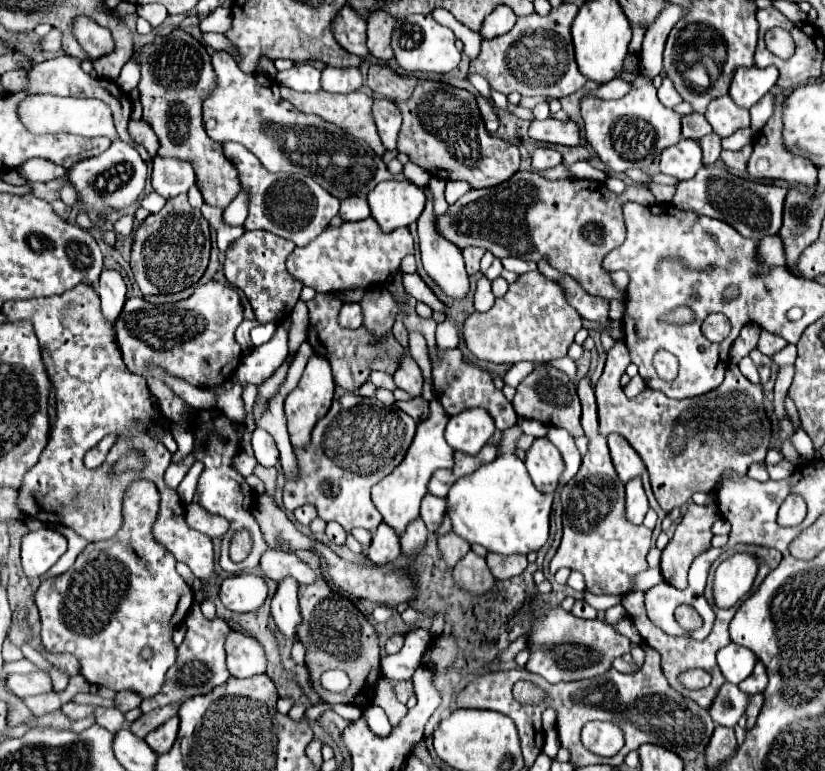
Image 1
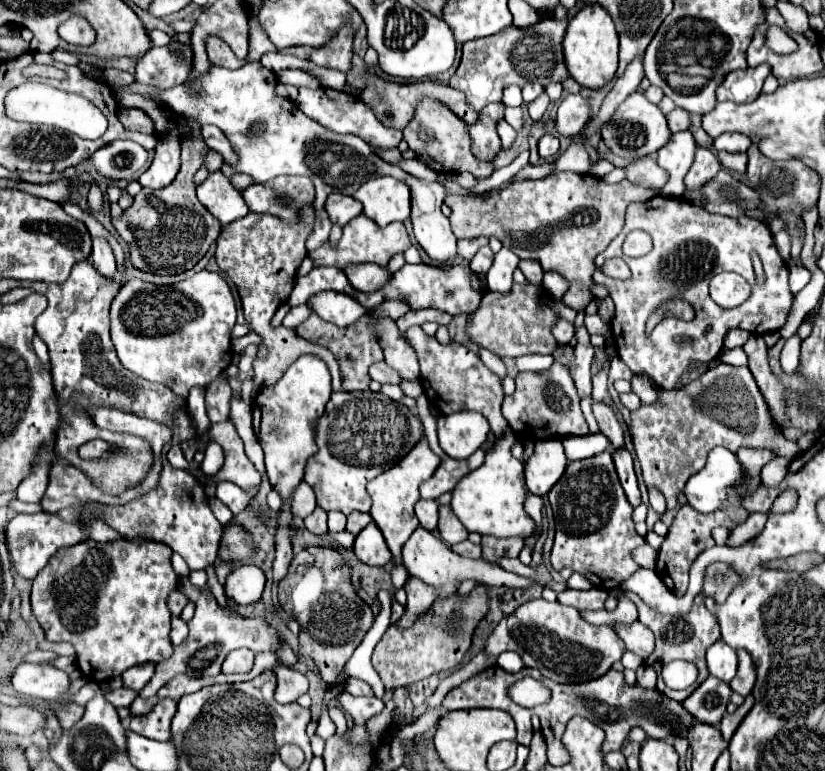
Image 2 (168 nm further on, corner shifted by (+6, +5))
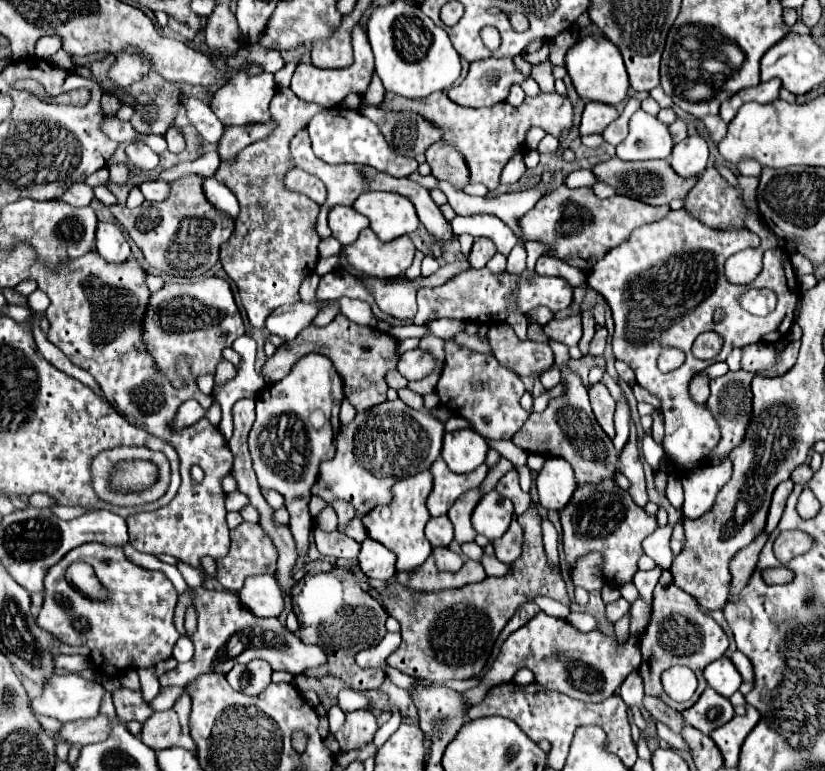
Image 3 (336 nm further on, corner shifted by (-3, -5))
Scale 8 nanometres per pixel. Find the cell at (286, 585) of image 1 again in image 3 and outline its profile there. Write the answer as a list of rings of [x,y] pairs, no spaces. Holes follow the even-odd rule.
[[[309,353],[303,355],[287,373],[285,379],[267,385],[257,395],[257,419],[249,431],[249,451],[253,459],[253,469],[259,479],[261,489],[273,489],[285,497],[287,511],[291,515],[289,529],[297,541],[299,555],[305,555],[309,549],[309,533],[313,531],[313,519],[309,515],[309,499],[311,499],[311,487],[317,481],[319,475],[319,463],[325,459],[333,459],[335,455],[335,437],[339,431],[339,409],[343,401],[343,379],[333,367],[333,361],[321,353]],[[313,413],[323,413],[323,423],[315,427],[311,423]]]

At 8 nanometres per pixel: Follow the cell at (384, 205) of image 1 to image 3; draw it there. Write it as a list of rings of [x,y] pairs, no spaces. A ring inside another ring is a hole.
[[[369,191],[359,195],[353,207],[369,219],[371,231],[381,241],[393,241],[401,235],[413,233],[419,227],[419,217],[413,203],[397,193]]]

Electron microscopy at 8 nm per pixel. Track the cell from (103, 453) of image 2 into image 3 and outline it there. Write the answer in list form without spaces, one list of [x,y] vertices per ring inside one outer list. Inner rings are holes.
[[[129,461],[129,463],[121,463],[121,469],[115,471],[113,475],[113,483],[121,489],[145,489],[151,483],[155,483],[157,479],[157,467],[151,461]]]

